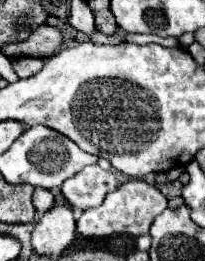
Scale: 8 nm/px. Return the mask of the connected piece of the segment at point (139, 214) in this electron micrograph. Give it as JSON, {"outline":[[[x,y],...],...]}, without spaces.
{"outline":[[[131,179],[131,181],[123,183],[119,189],[115,189],[113,193],[109,193],[99,207],[91,207],[91,209],[83,211],[83,215],[77,219],[77,231],[83,237],[109,237],[109,235],[117,235],[117,233],[139,237],[149,231],[153,219],[165,207],[167,207],[167,199],[157,187],[153,187],[145,181],[139,181],[139,179]]]}

